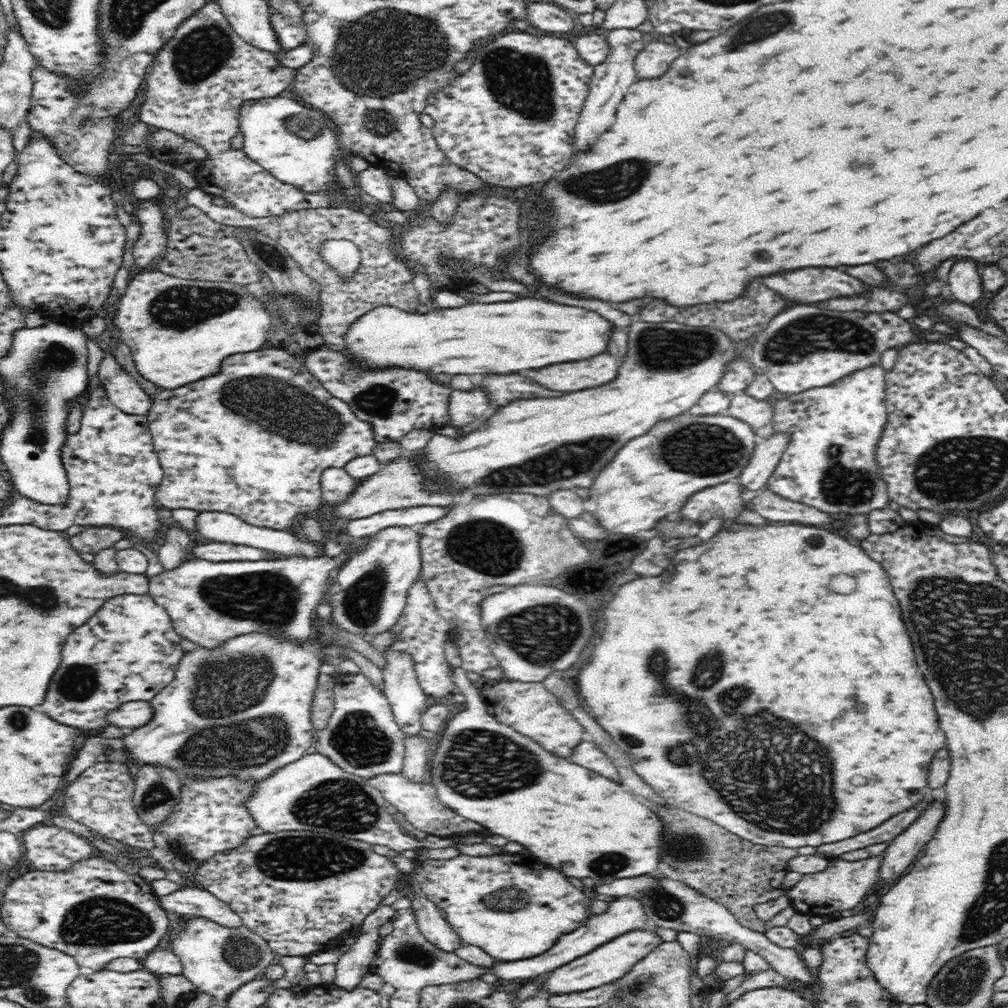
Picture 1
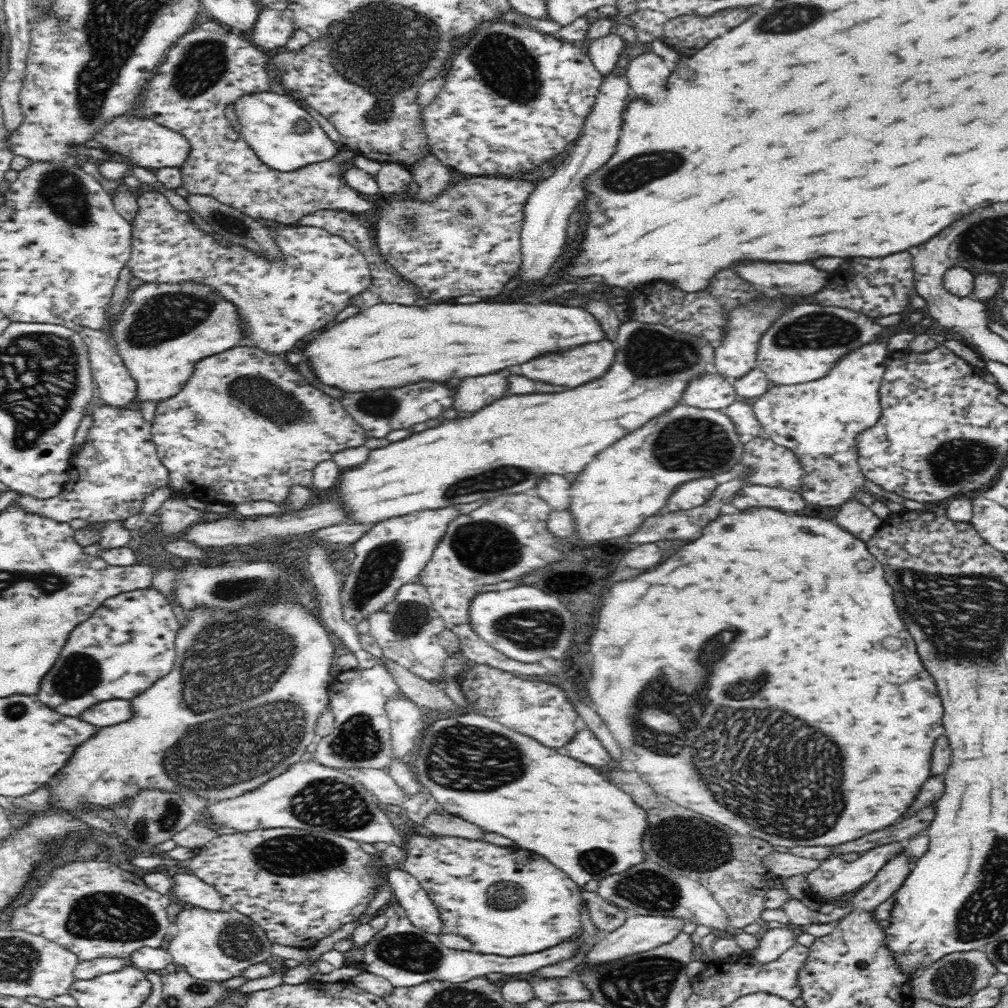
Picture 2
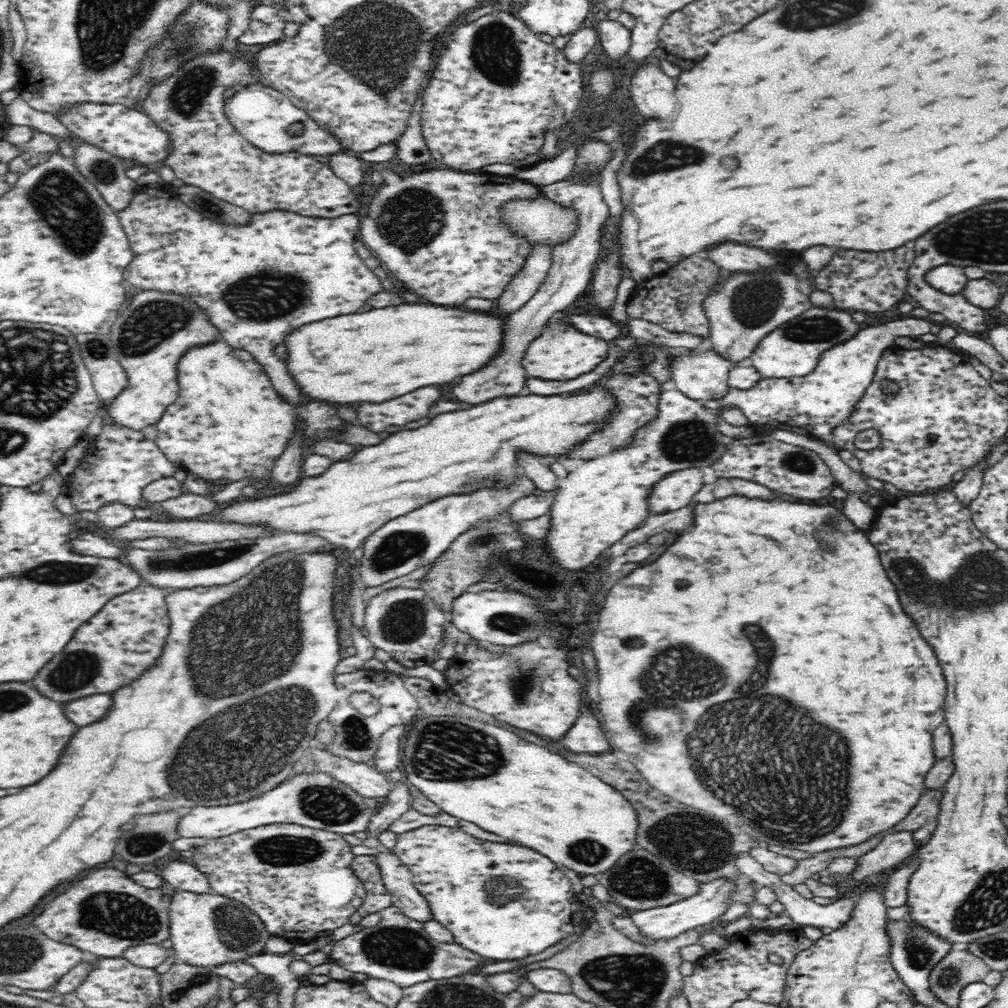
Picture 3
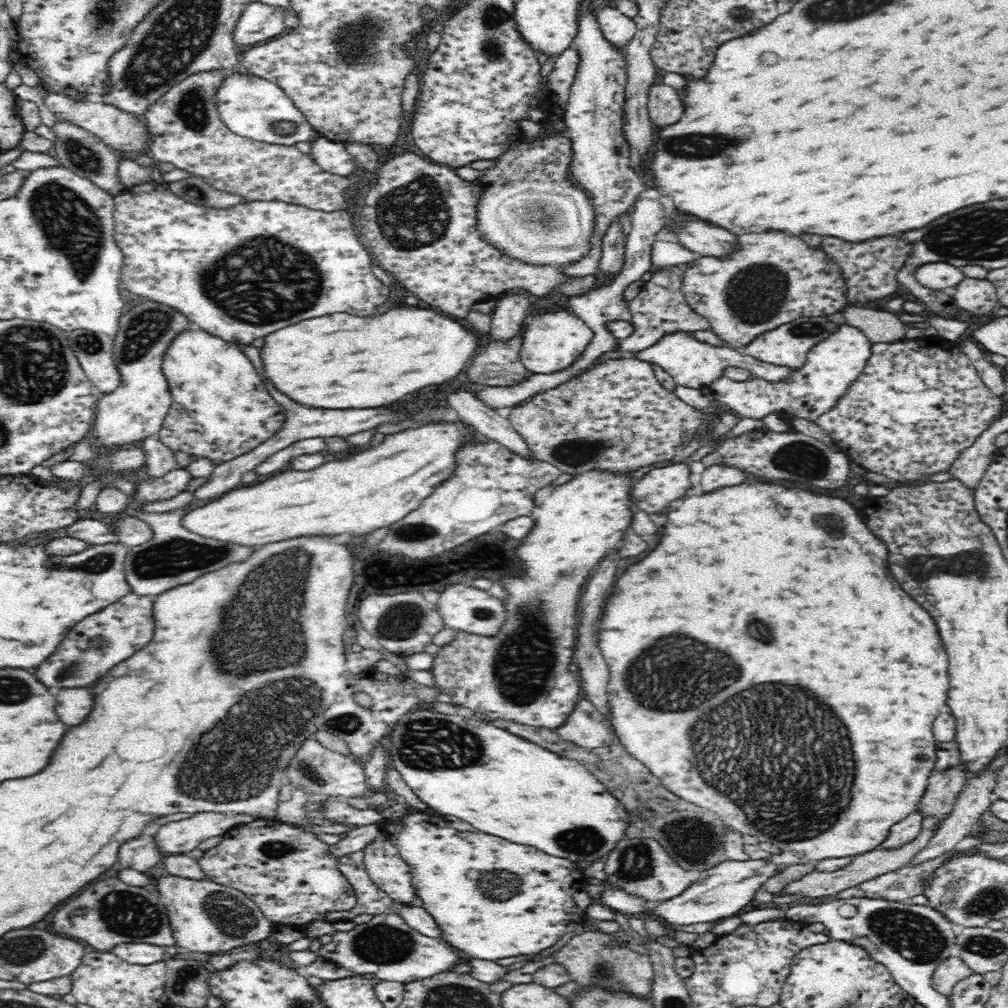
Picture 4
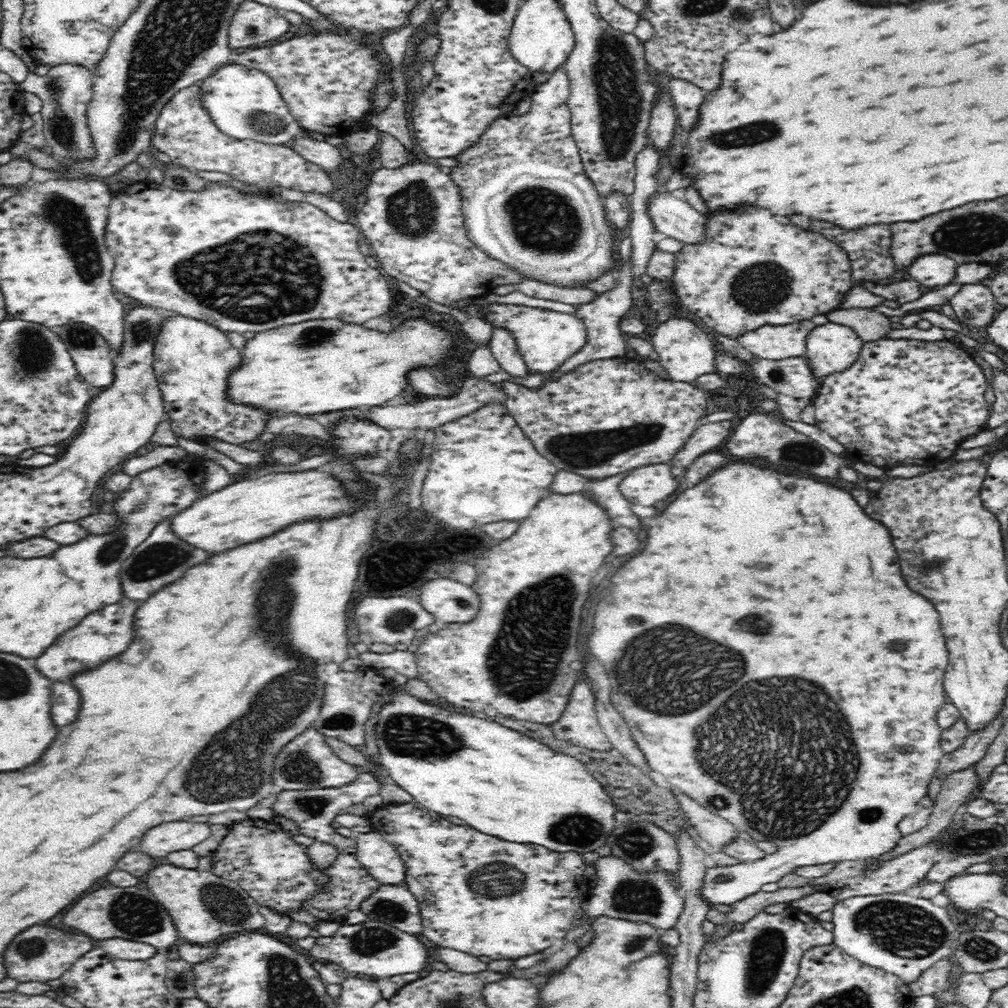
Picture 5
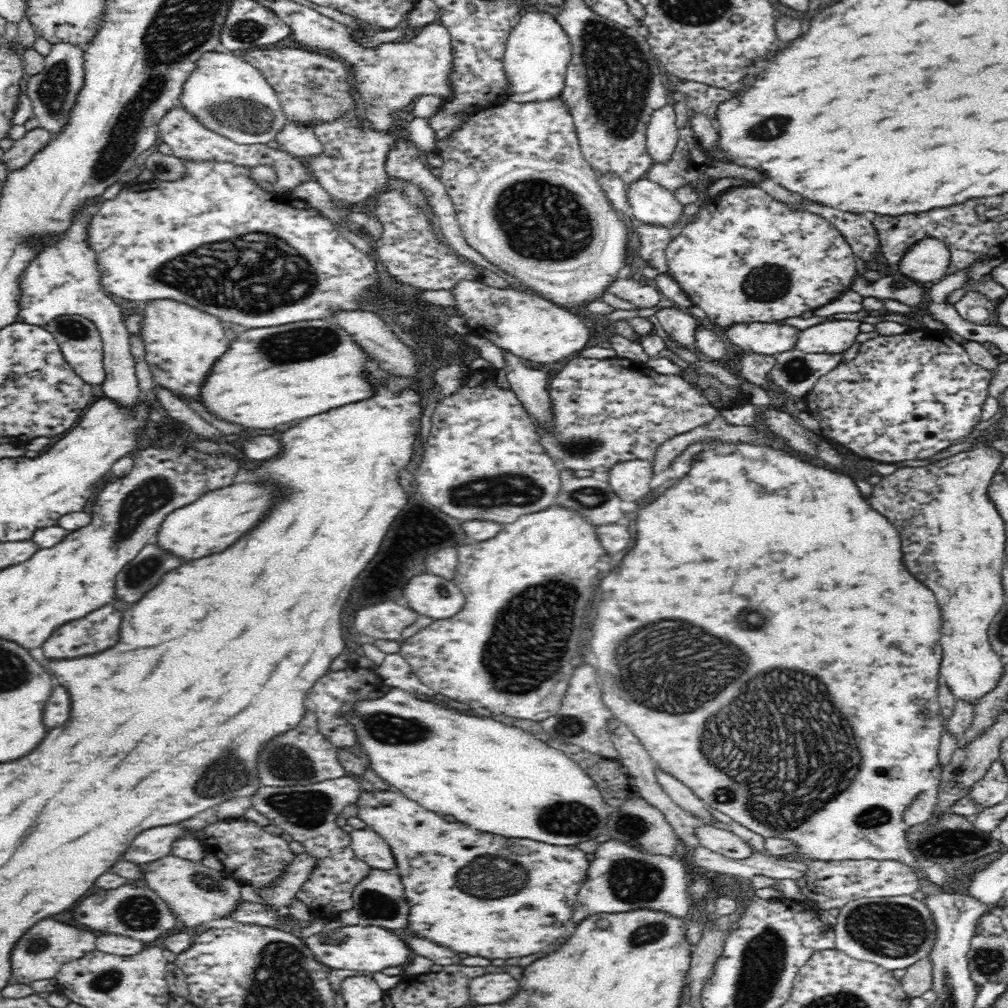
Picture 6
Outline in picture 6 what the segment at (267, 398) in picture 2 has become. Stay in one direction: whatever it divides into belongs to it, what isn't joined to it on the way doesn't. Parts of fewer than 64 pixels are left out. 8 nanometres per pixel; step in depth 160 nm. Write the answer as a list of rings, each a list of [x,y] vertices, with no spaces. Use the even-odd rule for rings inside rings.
[[[156,300],[145,302],[143,312],[141,312],[140,309],[139,314],[142,315],[142,341],[145,346],[145,360],[149,366],[149,370],[153,374],[154,380],[156,380],[157,384],[162,386],[164,389],[171,390],[175,396],[190,396],[190,398],[198,398],[198,396],[200,396],[200,384],[204,382],[204,378],[206,378],[206,374],[210,372],[212,364],[216,362],[216,358],[218,358],[218,356],[222,356],[222,354],[228,350],[228,339],[225,334],[226,325],[218,317],[208,314],[207,312],[196,308],[195,306],[187,305],[185,302],[172,300]]]

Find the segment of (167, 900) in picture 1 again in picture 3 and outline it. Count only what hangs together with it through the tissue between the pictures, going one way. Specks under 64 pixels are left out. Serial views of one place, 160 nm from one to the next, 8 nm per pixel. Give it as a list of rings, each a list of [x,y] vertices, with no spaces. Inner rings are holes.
[[[178,859],[170,862],[162,870],[162,878],[175,890],[193,892],[194,894],[214,894],[205,874],[198,872],[197,867],[189,860]]]

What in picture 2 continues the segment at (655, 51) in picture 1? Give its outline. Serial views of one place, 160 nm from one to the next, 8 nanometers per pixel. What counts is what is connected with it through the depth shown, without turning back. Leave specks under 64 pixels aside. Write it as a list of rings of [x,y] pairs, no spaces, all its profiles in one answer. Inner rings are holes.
[[[651,50],[630,61],[626,76],[632,94],[638,97],[660,98],[660,92],[664,88],[662,84],[665,84],[671,71],[664,57]]]

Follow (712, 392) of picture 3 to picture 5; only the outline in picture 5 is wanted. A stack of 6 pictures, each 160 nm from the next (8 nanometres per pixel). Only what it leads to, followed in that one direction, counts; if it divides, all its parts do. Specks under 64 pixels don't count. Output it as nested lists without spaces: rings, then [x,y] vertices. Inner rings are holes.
[[[670,316],[668,320],[664,320],[651,336],[650,343],[658,353],[658,362],[673,380],[693,383],[702,374],[716,372],[714,366],[716,346],[714,342],[710,341],[708,334],[705,334],[702,328],[699,328],[694,321],[685,316]],[[807,356],[788,357],[780,360],[756,359],[746,364],[748,369],[756,375],[759,382],[768,386],[776,393],[775,401],[780,409],[781,417],[788,420],[798,420],[798,414],[805,406],[812,404],[811,400],[819,389],[820,382],[815,380],[815,374],[811,372],[811,366],[807,364]]]

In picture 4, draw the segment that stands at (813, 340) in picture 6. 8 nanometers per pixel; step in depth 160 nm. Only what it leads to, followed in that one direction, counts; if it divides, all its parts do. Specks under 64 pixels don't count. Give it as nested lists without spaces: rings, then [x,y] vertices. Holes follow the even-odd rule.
[[[845,323],[838,328],[838,332],[830,336],[828,341],[810,349],[806,364],[800,370],[792,371],[778,382],[759,378],[736,382],[722,376],[702,391],[713,403],[724,404],[742,418],[762,420],[764,416],[774,414],[789,424],[794,418],[815,423],[822,414],[836,408],[846,392],[860,378],[872,356],[872,349],[873,343],[860,329]]]

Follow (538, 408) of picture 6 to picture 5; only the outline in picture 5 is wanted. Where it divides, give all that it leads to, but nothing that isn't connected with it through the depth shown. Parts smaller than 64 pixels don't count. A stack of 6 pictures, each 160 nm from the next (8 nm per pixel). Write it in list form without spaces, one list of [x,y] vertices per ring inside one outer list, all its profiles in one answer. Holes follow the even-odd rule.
[[[494,330],[489,348],[505,376],[526,378],[529,375],[527,364],[518,352],[516,341],[508,331]]]

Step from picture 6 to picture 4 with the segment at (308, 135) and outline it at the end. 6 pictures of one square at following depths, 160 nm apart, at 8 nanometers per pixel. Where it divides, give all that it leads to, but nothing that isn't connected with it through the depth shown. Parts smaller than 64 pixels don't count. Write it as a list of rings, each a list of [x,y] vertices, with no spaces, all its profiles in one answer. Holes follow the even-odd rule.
[[[321,136],[311,146],[310,156],[332,174],[350,176],[356,172],[358,161],[350,154],[344,143]]]

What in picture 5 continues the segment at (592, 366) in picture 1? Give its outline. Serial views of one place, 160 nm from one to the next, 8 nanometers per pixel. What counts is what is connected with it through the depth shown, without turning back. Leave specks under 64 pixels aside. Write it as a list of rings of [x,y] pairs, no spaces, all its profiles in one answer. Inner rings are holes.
[[[497,302],[480,308],[480,313],[482,319],[490,323],[492,328],[509,332],[516,341],[518,352],[525,360],[527,368],[538,373],[547,373],[563,365],[573,354],[580,352],[587,341],[585,324],[575,314]]]

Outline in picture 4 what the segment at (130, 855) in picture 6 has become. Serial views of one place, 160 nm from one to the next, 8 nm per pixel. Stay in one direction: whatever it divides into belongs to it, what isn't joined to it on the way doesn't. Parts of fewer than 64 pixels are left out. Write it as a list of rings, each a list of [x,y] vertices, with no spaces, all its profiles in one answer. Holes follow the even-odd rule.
[[[196,812],[190,818],[166,823],[153,828],[156,843],[162,852],[170,855],[190,852],[212,836],[225,836],[237,827],[262,819],[250,814]]]

